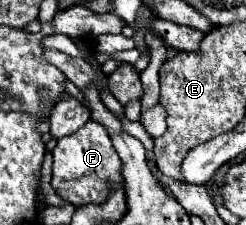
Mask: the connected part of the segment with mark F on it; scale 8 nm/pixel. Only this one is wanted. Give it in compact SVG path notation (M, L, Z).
M88 120L82 128L74 134L64 136L58 140L56 148L52 150L52 188L54 192L70 202L70 204L90 204L90 202L104 202L110 190L108 180L116 186L122 182L122 160L116 148L110 144L110 136L102 124Z

